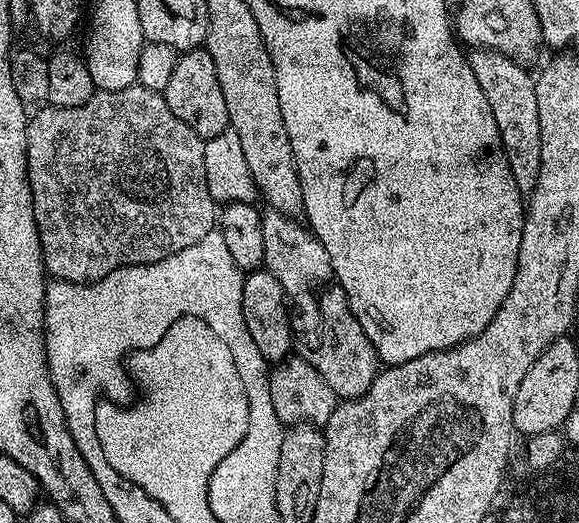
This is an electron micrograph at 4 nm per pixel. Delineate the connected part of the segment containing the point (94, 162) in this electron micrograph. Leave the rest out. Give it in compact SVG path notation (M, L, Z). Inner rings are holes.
M145 81L131 82L130 86L122 87L118 91L103 90L84 105L42 105L34 116L26 119L26 128L22 134L22 172L24 189L28 197L28 213L32 217L32 229L38 242L38 258L51 271L82 273L87 269L105 267L108 263L151 259L192 241L196 233L200 233L204 225L212 219L212 208L204 193L202 139L194 131L189 131L180 121L176 121L176 117L172 117L168 105L164 105L161 90Z

